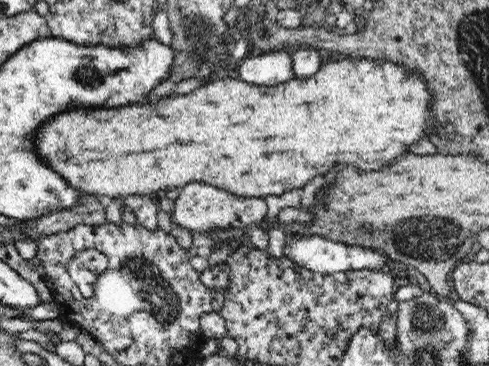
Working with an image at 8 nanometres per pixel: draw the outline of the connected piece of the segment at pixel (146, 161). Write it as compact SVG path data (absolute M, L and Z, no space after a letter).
M337 56L322 66L311 78L303 80L293 78L267 88L253 86L240 78L224 77L205 83L189 94L169 96L153 104L133 104L133 106L121 106L121 108L70 107L67 112L57 114L57 118L49 118L49 122L45 122L45 126L37 130L33 146L35 146L35 152L49 164L49 168L57 170L69 186L77 189L81 194L101 194L111 198L150 195L158 198L167 191L167 188L185 186L189 182L205 182L239 197L281 196L293 188L302 188L311 180L321 179L321 174L325 174L337 162L345 166L357 166L361 170L379 170L383 166L389 166L397 156L407 152L407 148L421 136L421 126L425 126L425 122L431 120L429 104L431 104L431 89L427 86L427 81L415 73L409 73L403 65Z

